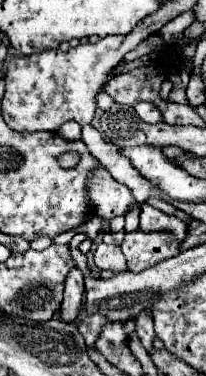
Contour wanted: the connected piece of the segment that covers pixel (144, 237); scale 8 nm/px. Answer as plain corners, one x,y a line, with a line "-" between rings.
142,231
126,233
122,247
130,271
142,271
146,267
156,265
158,261
174,257
180,251
180,243
172,235

